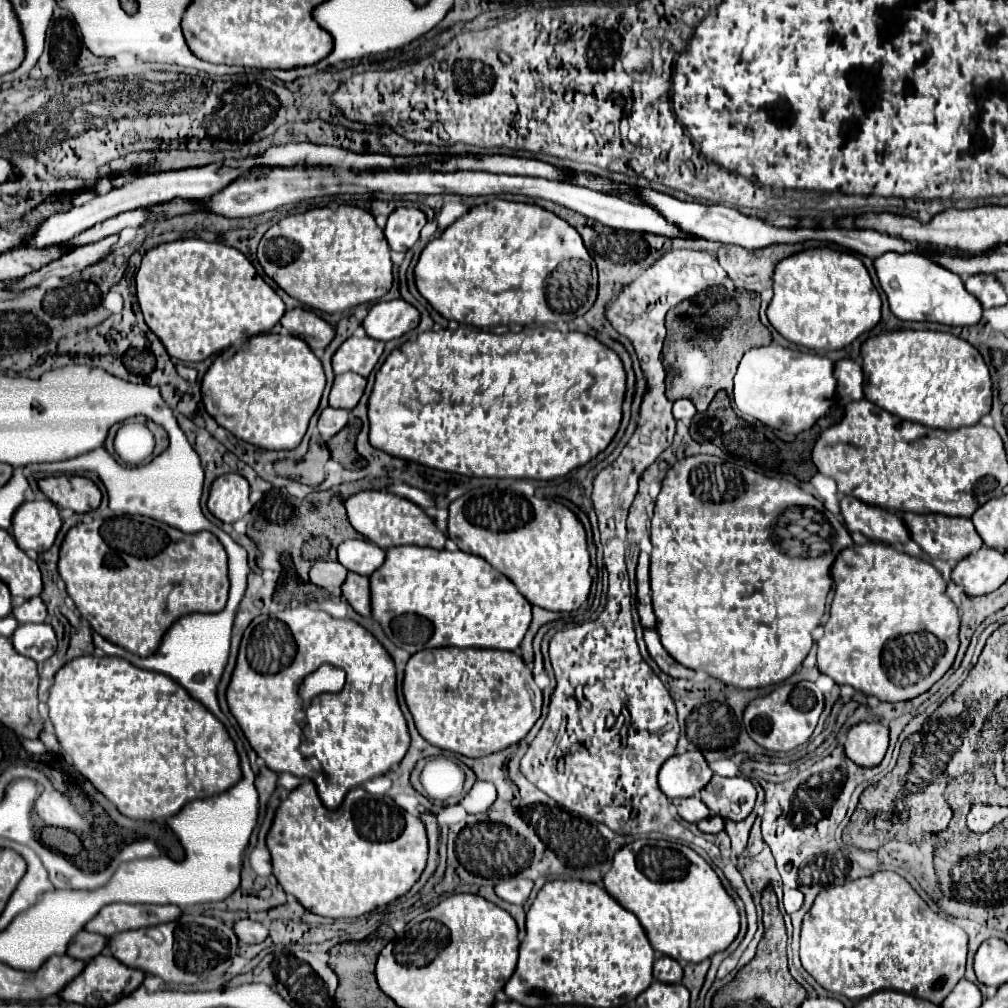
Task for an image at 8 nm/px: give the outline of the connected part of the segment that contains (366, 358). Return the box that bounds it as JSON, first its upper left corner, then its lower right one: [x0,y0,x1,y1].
[332,337,384,377]

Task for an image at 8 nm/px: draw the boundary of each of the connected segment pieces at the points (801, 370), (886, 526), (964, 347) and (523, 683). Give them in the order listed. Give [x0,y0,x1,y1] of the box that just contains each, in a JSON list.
[[734,345,836,433],[840,497,908,543],[862,331,992,429],[402,647,542,757]]

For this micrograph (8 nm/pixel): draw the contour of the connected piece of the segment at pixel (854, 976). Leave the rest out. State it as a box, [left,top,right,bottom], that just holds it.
[800,871,966,1005]

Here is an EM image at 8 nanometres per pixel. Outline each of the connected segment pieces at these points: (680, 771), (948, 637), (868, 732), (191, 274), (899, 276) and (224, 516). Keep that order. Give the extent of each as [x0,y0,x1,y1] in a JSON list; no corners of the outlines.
[[658,751,712,799],[818,543,960,703],[846,723,888,767],[136,239,286,361],[874,253,982,325],[208,473,252,523]]

